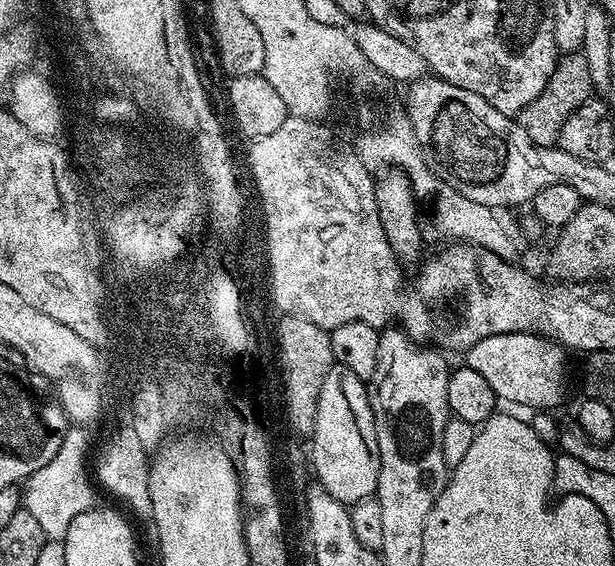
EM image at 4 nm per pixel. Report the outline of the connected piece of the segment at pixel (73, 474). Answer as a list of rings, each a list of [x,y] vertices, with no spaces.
[[[76,425],[69,428],[68,433],[62,441],[62,447],[60,447],[58,453],[54,455],[54,459],[45,465],[45,467],[39,468],[38,471],[25,482],[22,491],[23,508],[34,515],[34,519],[37,519],[38,523],[42,526],[45,538],[48,538],[49,540],[63,540],[66,531],[69,530],[70,523],[72,523],[78,515],[95,506],[95,486],[90,474],[90,465],[89,469],[87,465],[88,451],[90,449],[90,435],[88,432],[90,431],[85,426]]]

